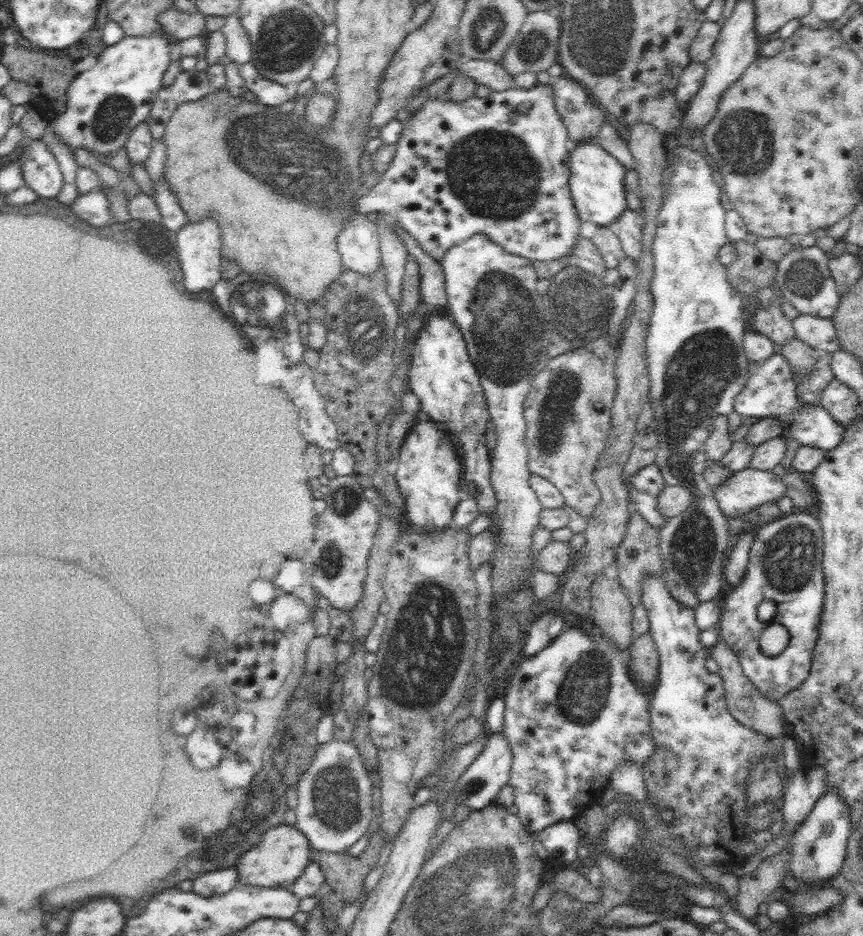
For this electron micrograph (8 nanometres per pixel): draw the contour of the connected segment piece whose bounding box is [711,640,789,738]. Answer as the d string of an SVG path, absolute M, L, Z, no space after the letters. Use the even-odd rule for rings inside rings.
M720 640L713 647L711 657L716 660L720 668L718 673L719 682L724 683L725 699L727 700L727 709L730 714L744 726L770 738L785 736L789 733L789 726L785 719L783 708L778 702L762 696L762 693L754 686L754 683L744 674L736 653L725 642Z

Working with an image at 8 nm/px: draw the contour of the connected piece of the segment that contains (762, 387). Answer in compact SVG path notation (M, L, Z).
M776 352L766 360L749 363L747 383L735 398L734 410L743 417L778 420L783 427L781 436L787 435L785 431L788 432L791 429L792 438L795 438L801 445L828 451L842 442L845 427L838 423L821 404L807 406L801 402L791 366L782 354Z

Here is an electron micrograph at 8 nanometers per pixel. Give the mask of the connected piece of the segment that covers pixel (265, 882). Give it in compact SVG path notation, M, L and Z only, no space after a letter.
M282 822L281 825L268 829L258 844L240 855L235 867L238 871L239 885L291 889L310 861L311 846L303 831L295 825L286 825Z

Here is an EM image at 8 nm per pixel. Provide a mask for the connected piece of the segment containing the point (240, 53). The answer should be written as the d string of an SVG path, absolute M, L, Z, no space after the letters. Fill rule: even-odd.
M237 14L228 15L222 28L225 36L225 58L238 66L251 62L252 45Z

